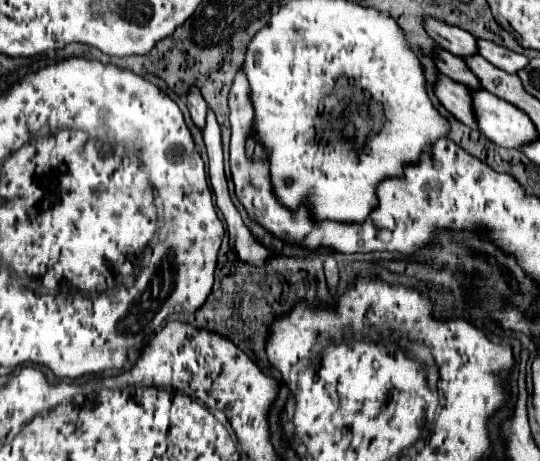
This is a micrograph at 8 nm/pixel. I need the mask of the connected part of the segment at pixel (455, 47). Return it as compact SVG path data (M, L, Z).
M426 20L426 30L428 34L448 52L452 52L454 56L460 56L460 58L468 58L468 56L474 56L478 54L478 46L476 46L476 38L462 30L462 28L456 28L456 26L448 26L444 22L438 22L438 20Z

